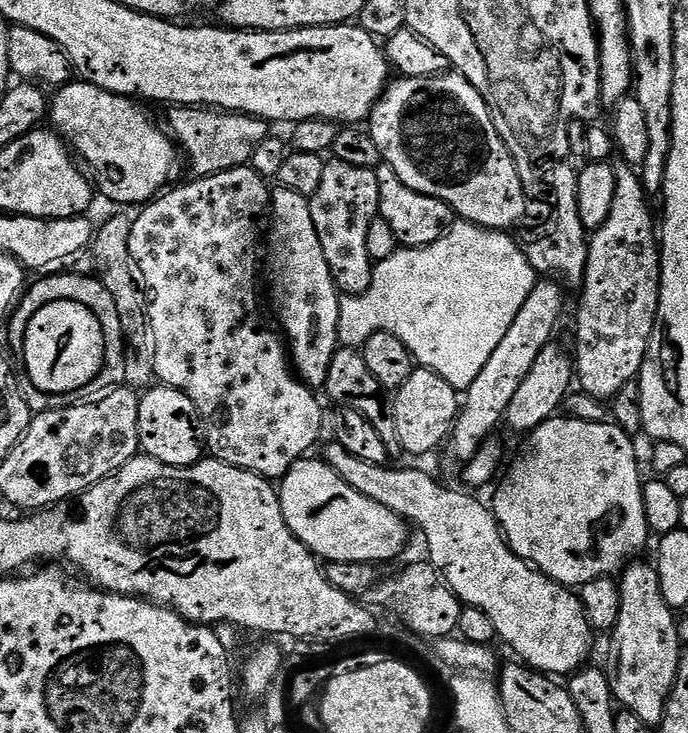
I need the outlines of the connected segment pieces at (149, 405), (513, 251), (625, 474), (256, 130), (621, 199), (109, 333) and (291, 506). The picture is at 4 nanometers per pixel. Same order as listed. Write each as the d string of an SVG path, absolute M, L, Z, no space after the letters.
M155 387L140 396L138 434L143 455L175 468L194 466L206 452L198 410L194 402L190 402L190 398L186 398L186 394L182 394L177 388Z
M456 222L448 229L446 235L438 238L438 242L434 242L430 246L422 246L421 248L400 246L393 250L384 260L375 261L372 269L372 281L367 290L360 296L341 295L340 309L338 310L340 344L346 348L359 349L366 342L366 338L370 338L370 334L375 332L394 334L398 338L402 338L406 350L410 350L413 361L419 367L434 370L434 374L446 378L446 382L450 382L450 386L454 386L457 390L467 390L470 382L474 382L474 378L478 378L478 374L482 374L482 366L486 366L486 361L490 359L490 354L494 354L498 342L502 342L503 336L506 335L506 330L510 330L511 324L514 323L514 318L518 318L518 310L522 310L522 305L525 304L526 298L530 298L530 290L534 290L538 279L538 273L530 266L530 262L526 258L524 251L520 249L519 243L515 239L512 241L508 236L511 235L504 230L479 228L476 224Z
M557 414L552 419L542 422L542 426L527 433L525 440L528 441L524 444L524 453L513 462L512 469L508 473L507 471L503 473L504 481L502 481L502 476L499 483L495 485L496 497L490 500L492 513L496 516L501 530L504 531L504 539L508 541L512 552L518 554L518 558L522 558L527 564L537 568L544 576L557 580L565 588L573 590L601 578L615 577L625 565L643 553L640 551L647 546L650 539L644 509L644 484L642 479L640 480L640 468L636 465L636 448L632 445L635 444L633 437L626 435L617 424L611 422L582 422L573 420L567 414Z
M172 106L167 112L167 127L179 151L186 157L187 167L188 164L192 167L191 175L196 178L245 167L251 161L254 150L258 150L258 146L270 134L269 121L238 112L203 106Z
M623 162L615 165L616 173L614 174L614 202L610 205L610 214L606 217L606 222L598 231L591 233L588 240L588 261L584 271L584 283L579 289L580 309L576 312L576 348L574 347L574 376L578 381L578 388L585 396L593 396L599 400L608 402L612 397L626 386L626 382L636 380L640 375L640 368L644 365L646 350L650 346L652 331L656 325L656 315L660 305L660 246L658 243L658 224L652 221L652 208L648 205L650 200L649 193L644 191L644 182L640 178L639 171L631 164Z
M56 272L53 276L44 276L41 280L34 281L33 284L31 281L23 295L17 299L10 315L7 317L9 344L7 347L13 353L15 353L14 351L16 351L16 354L23 353L26 330L30 326L34 314L38 314L38 310L42 310L59 300L78 302L82 306L86 306L86 310L90 310L90 314L94 314L94 318L98 318L98 326L102 326L104 367L100 369L100 375L96 377L94 384L95 387L100 387L100 390L111 390L125 383L124 375L128 372L124 362L126 341L122 330L122 318L118 318L118 302L114 302L114 294L110 294L110 290L106 290L106 286L102 286L102 282L96 279L95 275L87 275L83 276L80 272Z
M305 458L288 471L279 481L278 491L282 514L290 530L304 543L312 555L324 562L346 562L347 564L383 565L383 560L392 560L408 544L409 525L394 510L358 494L323 459Z

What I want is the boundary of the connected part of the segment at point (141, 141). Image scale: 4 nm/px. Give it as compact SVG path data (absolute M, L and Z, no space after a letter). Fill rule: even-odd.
M79 78L59 85L55 92L50 100L50 124L51 120L53 124L51 127L78 157L99 195L101 192L106 199L113 200L116 204L143 206L155 200L177 179L175 176L180 172L180 164L182 168L181 153L173 137L152 121L152 116L144 109L147 107L143 103L137 102L131 96L119 96L110 90L102 90Z

